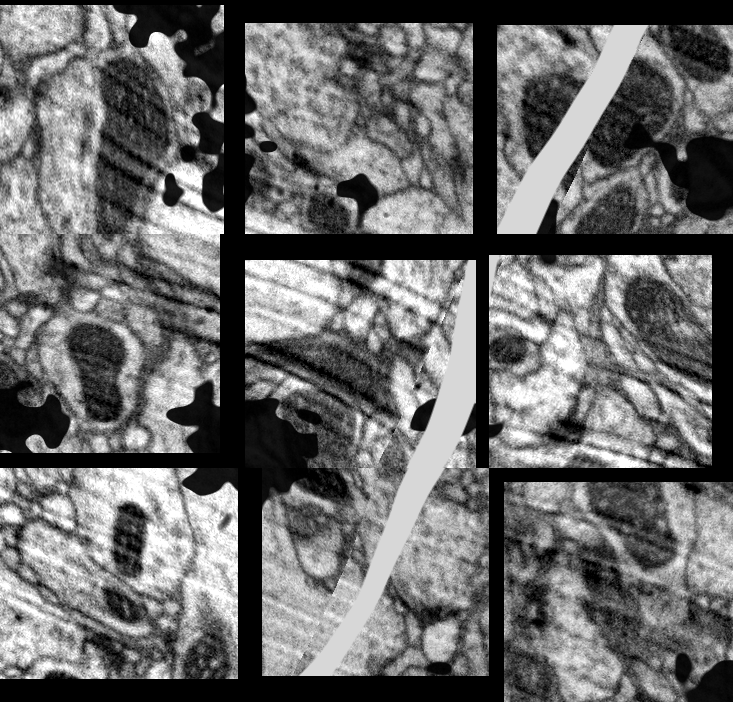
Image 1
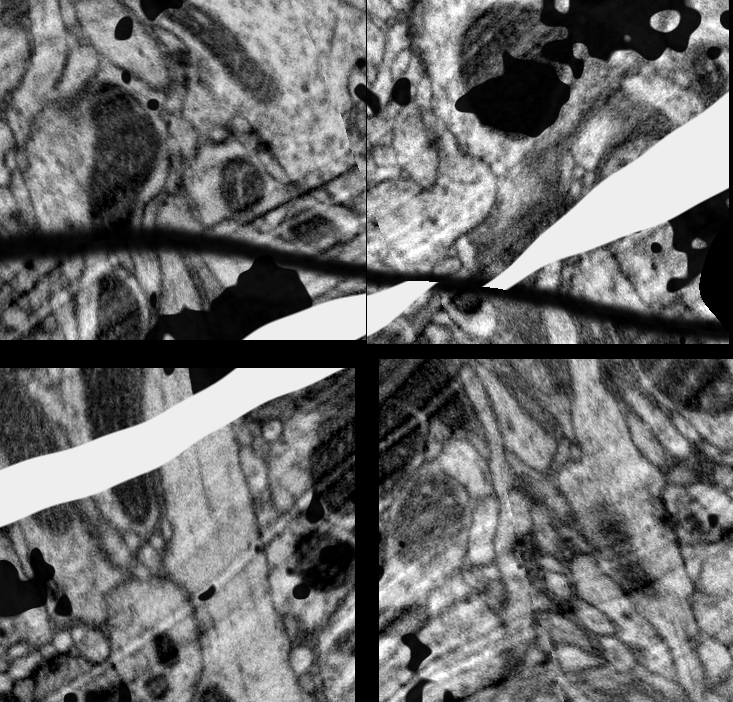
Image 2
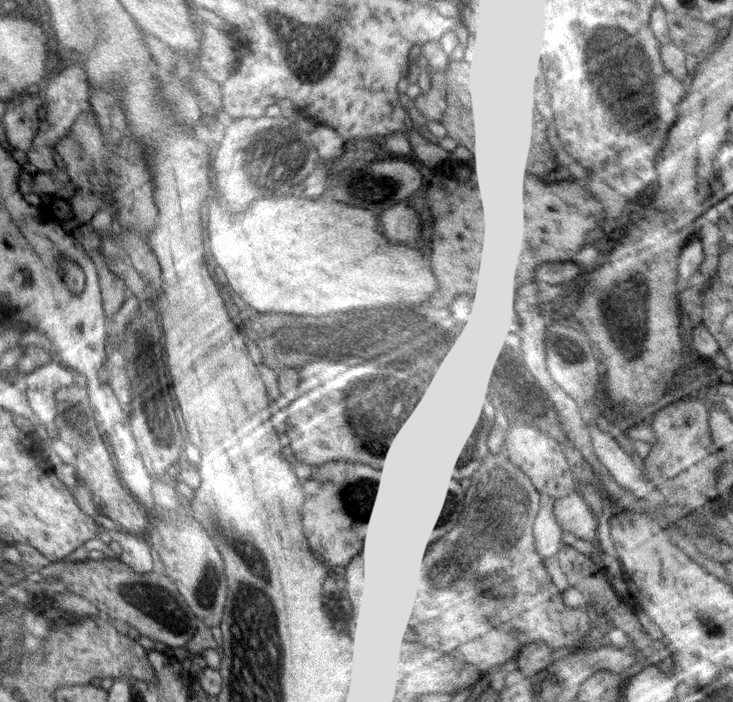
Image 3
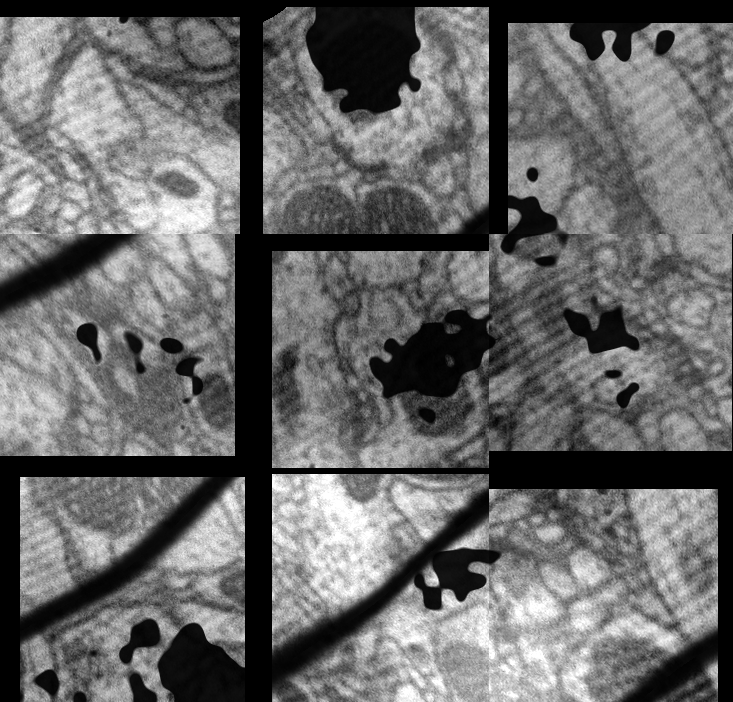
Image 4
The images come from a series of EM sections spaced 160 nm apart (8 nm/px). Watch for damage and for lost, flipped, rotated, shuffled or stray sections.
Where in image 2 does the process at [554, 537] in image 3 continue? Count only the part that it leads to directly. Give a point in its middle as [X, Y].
[481, 554]

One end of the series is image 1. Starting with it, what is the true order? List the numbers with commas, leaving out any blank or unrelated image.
1, 2, 3, 4

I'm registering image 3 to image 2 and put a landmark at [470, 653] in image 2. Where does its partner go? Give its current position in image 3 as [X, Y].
[536, 614]

